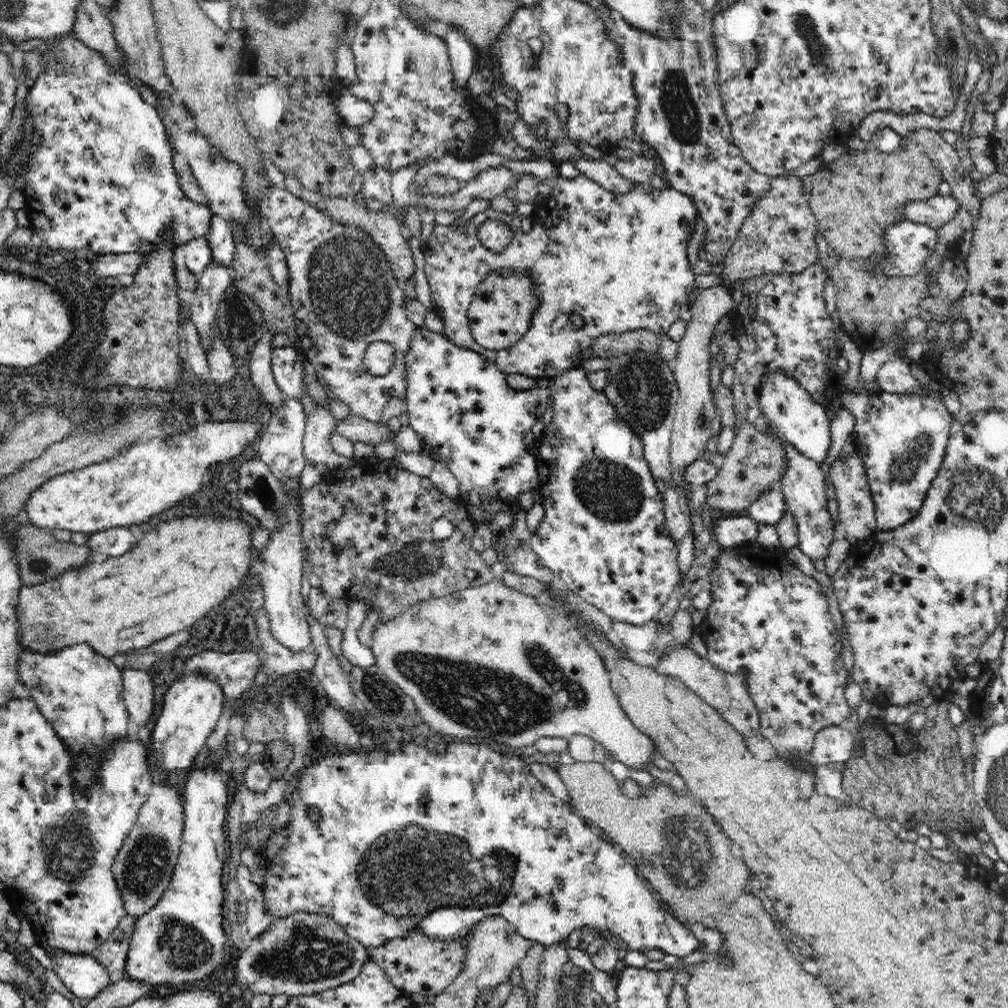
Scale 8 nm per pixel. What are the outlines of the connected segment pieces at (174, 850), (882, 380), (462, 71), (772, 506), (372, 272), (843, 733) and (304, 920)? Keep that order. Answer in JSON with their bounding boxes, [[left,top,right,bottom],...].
[[113,780,183,918],[876,356,921,393],[444,28,477,84],[747,487,785,524],[258,184,416,423],[810,725,855,765],[236,914,372,997]]

